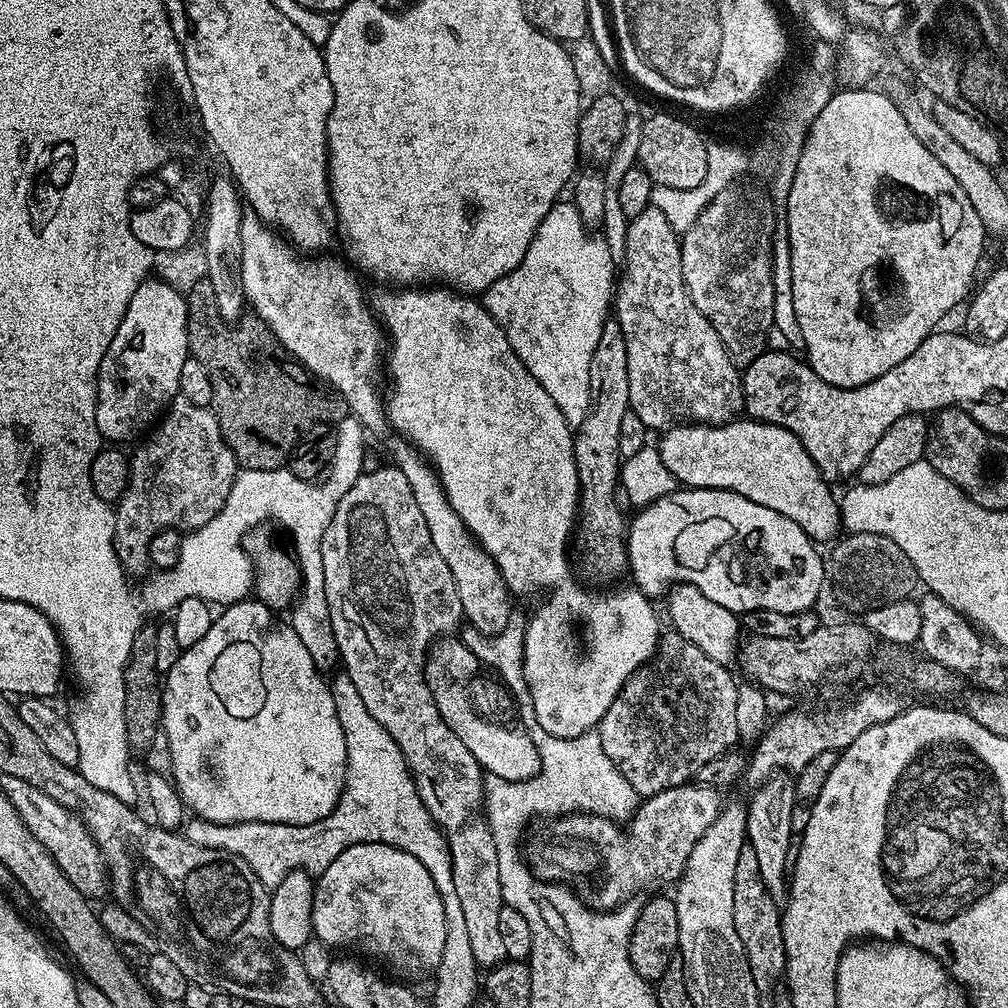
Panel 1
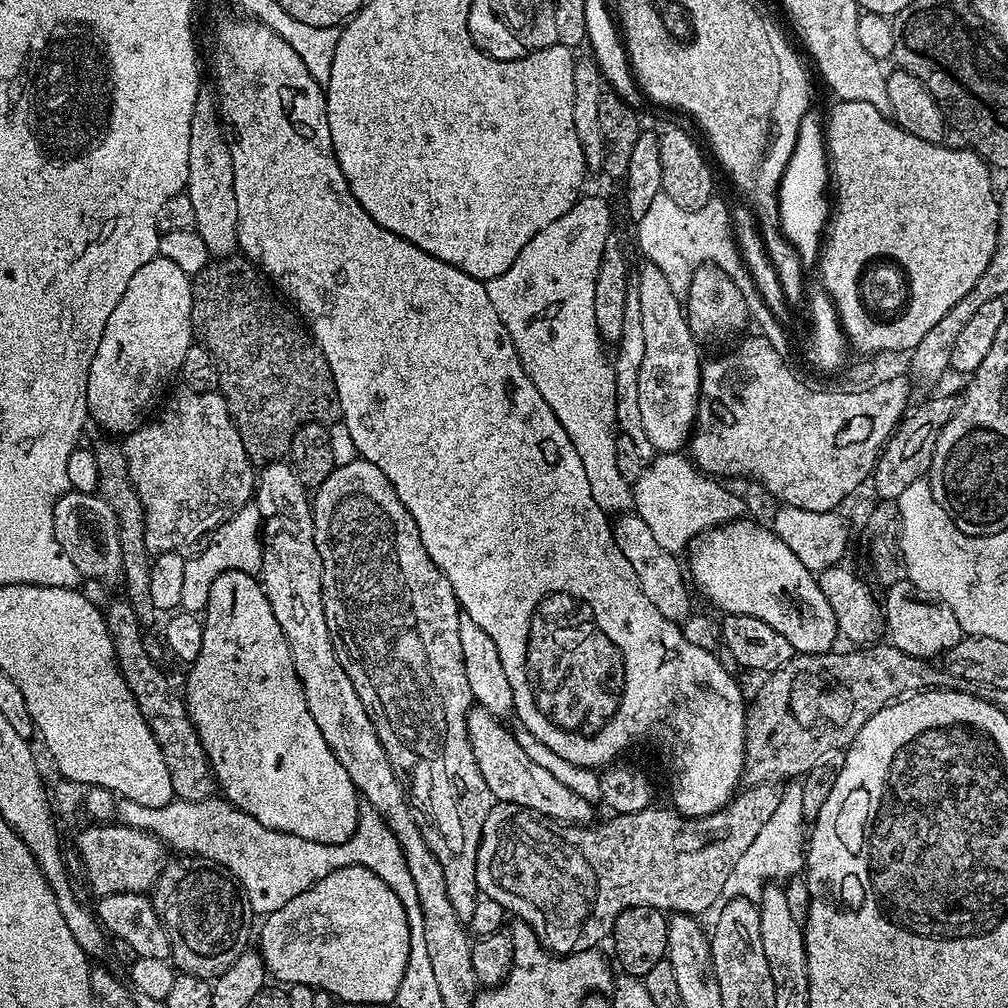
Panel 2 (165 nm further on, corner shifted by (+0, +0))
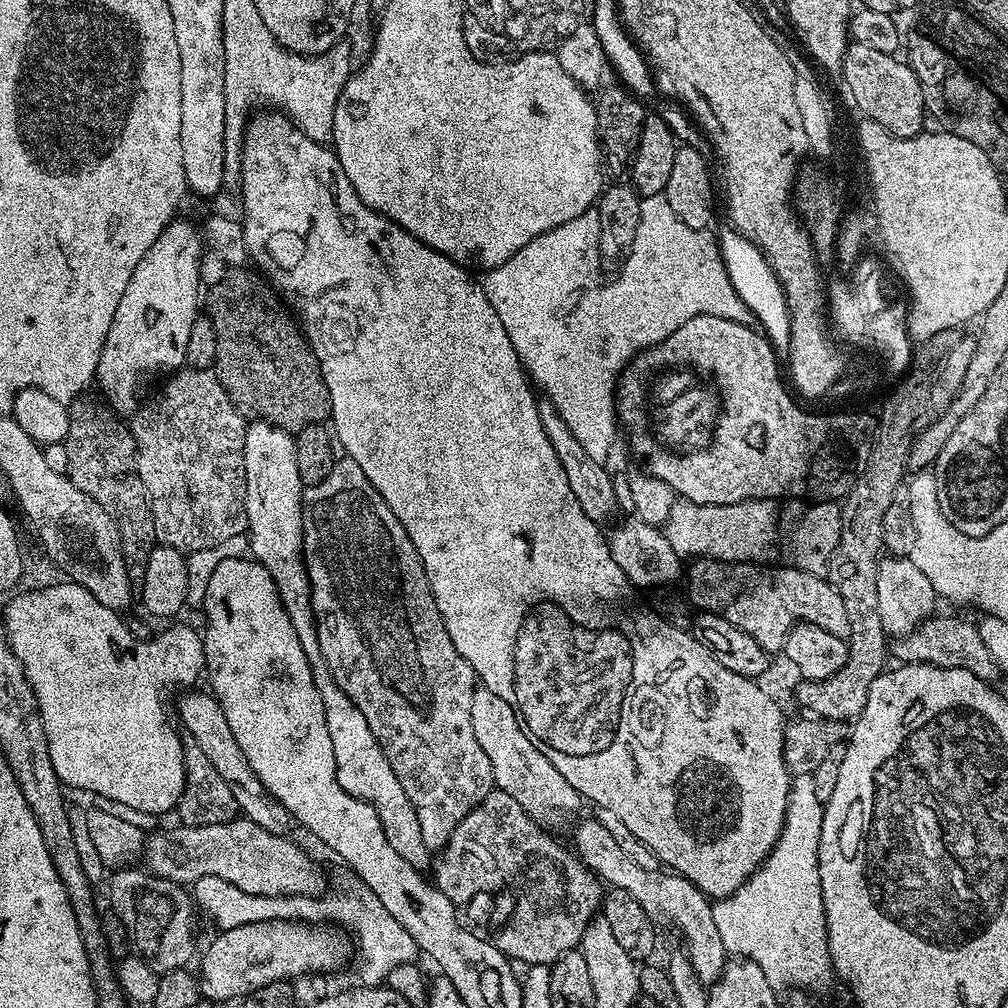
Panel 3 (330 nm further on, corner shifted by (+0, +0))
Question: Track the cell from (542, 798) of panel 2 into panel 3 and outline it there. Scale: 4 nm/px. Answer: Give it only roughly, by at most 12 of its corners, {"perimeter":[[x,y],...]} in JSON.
{"perimeter":[[602,822],[574,851],[597,880],[673,924],[694,974],[716,983],[726,953],[713,901],[685,876],[642,870]]}

